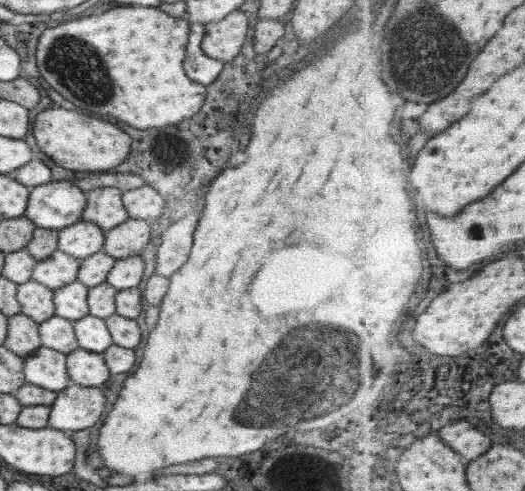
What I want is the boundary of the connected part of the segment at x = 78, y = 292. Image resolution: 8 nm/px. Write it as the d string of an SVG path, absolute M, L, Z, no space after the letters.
M77 280L61 289L55 290L54 315L64 317L72 322L85 317L90 310L87 296L88 288Z

